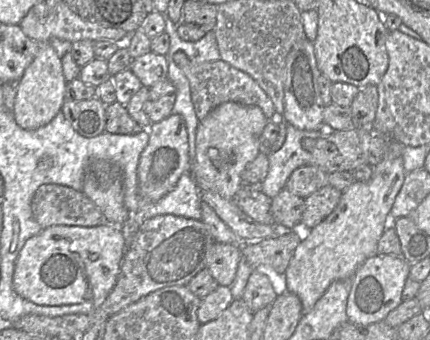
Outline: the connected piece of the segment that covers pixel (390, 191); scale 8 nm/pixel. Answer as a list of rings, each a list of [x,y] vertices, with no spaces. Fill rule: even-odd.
[[[402,156],[385,158],[372,166],[372,176],[366,182],[355,181],[342,191],[334,210],[310,230],[301,230],[304,235],[284,273],[286,288],[296,294],[302,302],[302,315],[310,312],[328,287],[335,281],[352,278],[357,269],[369,257],[377,253],[378,242],[386,229],[387,216],[405,180]]]

